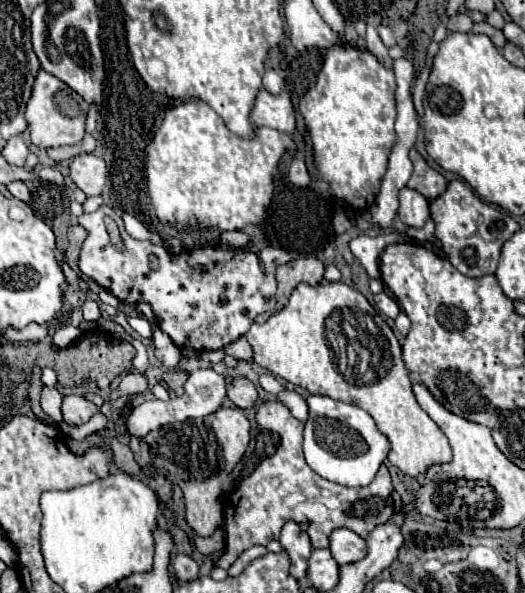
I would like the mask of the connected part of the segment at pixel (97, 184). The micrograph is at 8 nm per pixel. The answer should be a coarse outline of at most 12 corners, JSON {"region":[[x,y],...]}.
{"region":[[79,154],[69,176],[87,196],[101,194],[107,180],[105,160]]}

